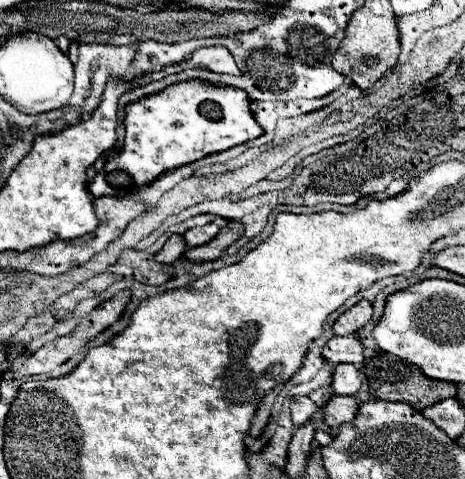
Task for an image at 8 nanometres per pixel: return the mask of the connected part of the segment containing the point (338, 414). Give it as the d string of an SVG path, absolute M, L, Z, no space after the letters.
M332 395L328 399L328 403L322 407L322 419L328 427L338 427L342 423L352 421L352 417L356 415L360 401L356 401L354 397L344 397L344 395Z

